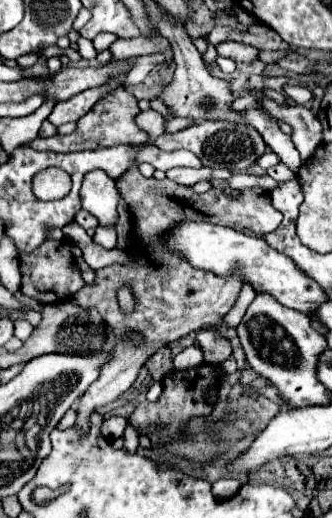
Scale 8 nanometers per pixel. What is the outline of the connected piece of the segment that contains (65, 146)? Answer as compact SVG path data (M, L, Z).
M124 87L116 89L114 93L100 99L86 117L78 121L78 129L74 135L54 135L48 139L36 137L26 143L26 147L36 151L54 151L54 153L70 153L70 151L88 151L88 149L100 149L100 147L114 147L114 145L132 145L132 143L146 143L148 135L140 131L134 125L134 117L138 113L138 101L136 97L126 91Z

